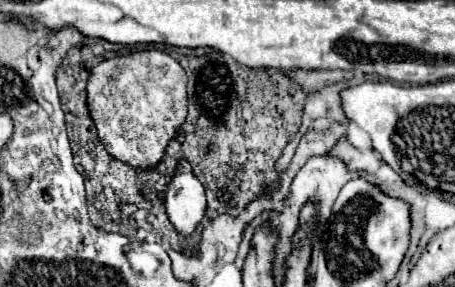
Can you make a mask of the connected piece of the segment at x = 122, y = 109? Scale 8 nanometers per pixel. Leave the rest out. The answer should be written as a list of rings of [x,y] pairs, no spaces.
[[[147,49],[100,62],[90,72],[86,92],[88,92],[88,108],[98,128],[98,138],[102,140],[110,156],[134,168],[156,166],[168,146],[168,140],[176,136],[180,124],[186,118],[186,72],[165,51]]]

